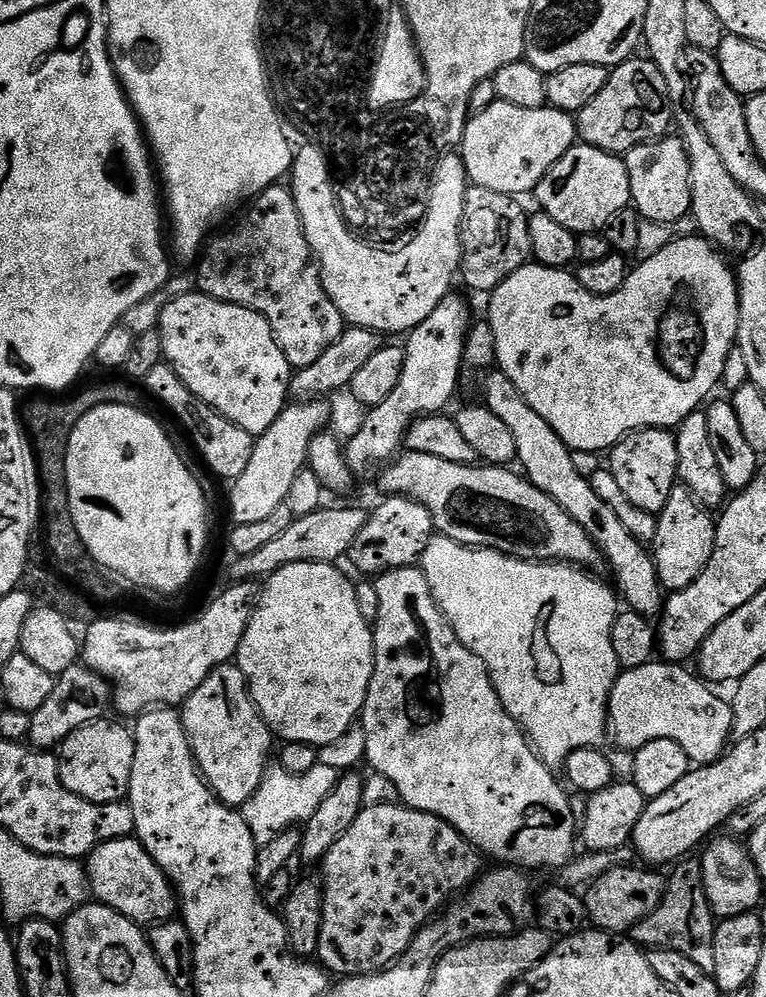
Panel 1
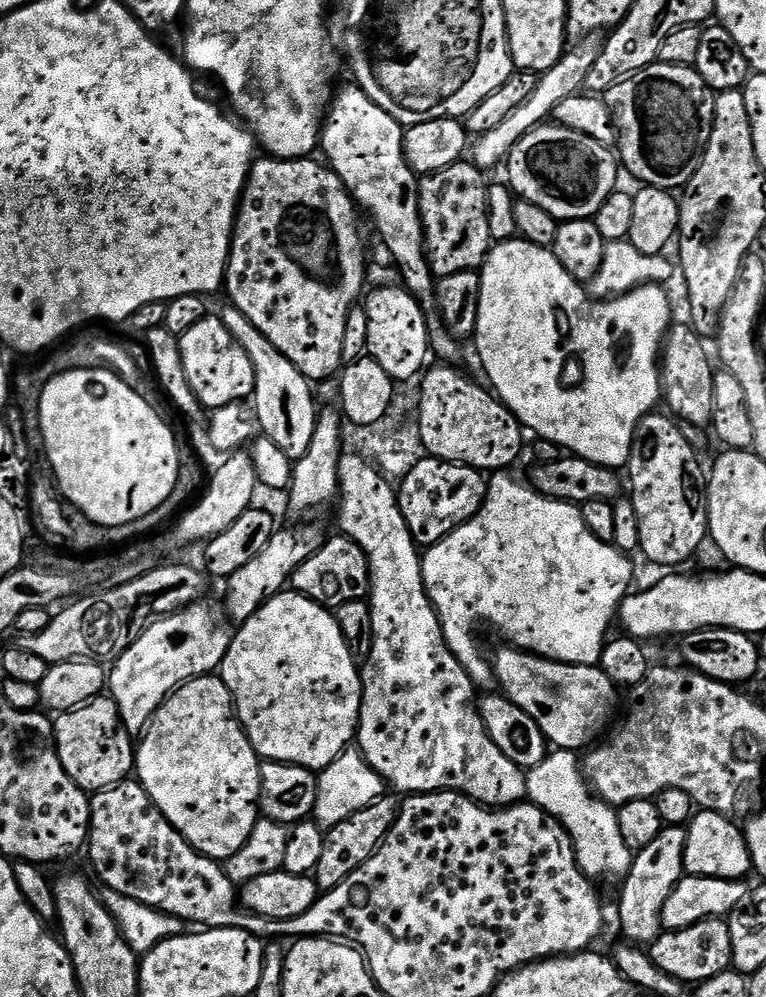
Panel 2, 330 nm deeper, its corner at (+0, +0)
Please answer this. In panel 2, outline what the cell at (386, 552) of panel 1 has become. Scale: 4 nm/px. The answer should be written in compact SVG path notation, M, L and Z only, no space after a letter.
M431 458L420 460L398 484L402 518L406 518L406 526L410 526L410 534L420 546L437 544L455 528L474 518L484 504L487 493L485 473L467 468L464 464L447 464L444 460Z

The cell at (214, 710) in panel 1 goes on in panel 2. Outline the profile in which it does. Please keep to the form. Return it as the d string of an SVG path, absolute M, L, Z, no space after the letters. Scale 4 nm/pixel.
M216 674L211 676L199 676L193 680L188 680L183 686L169 694L169 696L164 699L164 704L153 714L151 722L149 722L148 727L144 729L134 748L135 779L146 790L146 794L150 794L154 806L158 806L158 810L168 819L170 826L174 826L174 830L178 830L178 834L182 834L182 838L186 838L186 842L190 842L190 846L194 850L198 850L203 856L209 856L211 860L217 862L229 860L234 854L238 854L238 850L242 850L242 845L245 844L246 838L250 838L250 830L254 830L256 821L261 815L261 763L262 761L260 757L256 755L250 738L244 733L244 728L241 726L239 718L236 717L236 710L232 703L232 695L226 686L226 682L220 679L219 675Z

